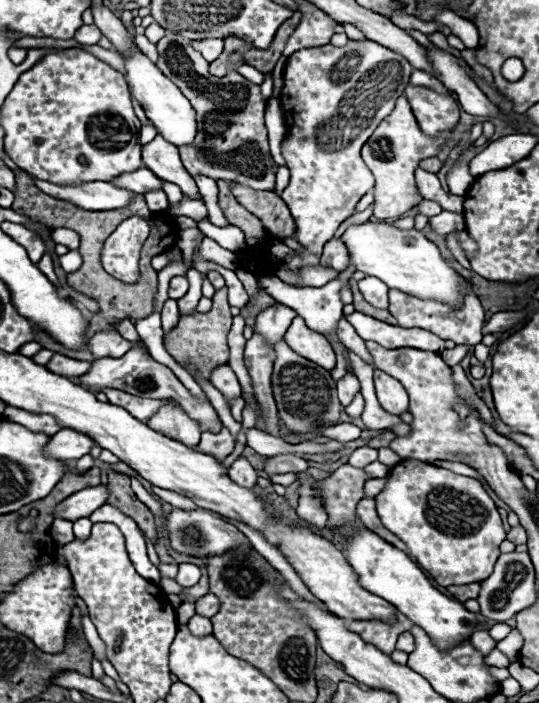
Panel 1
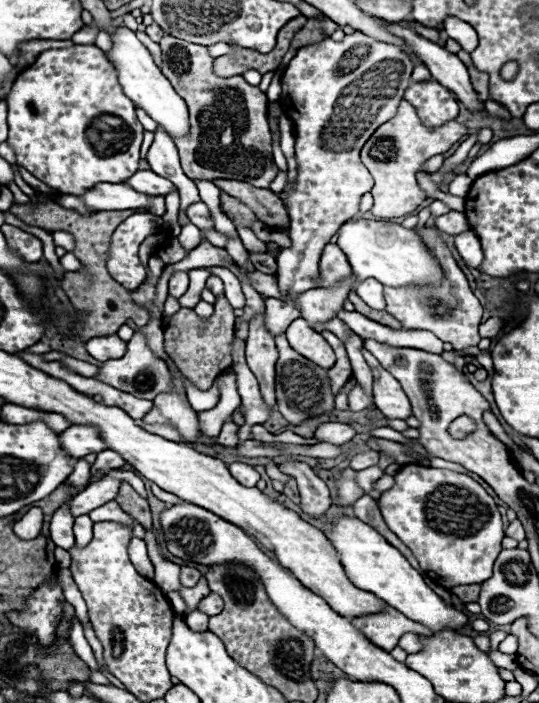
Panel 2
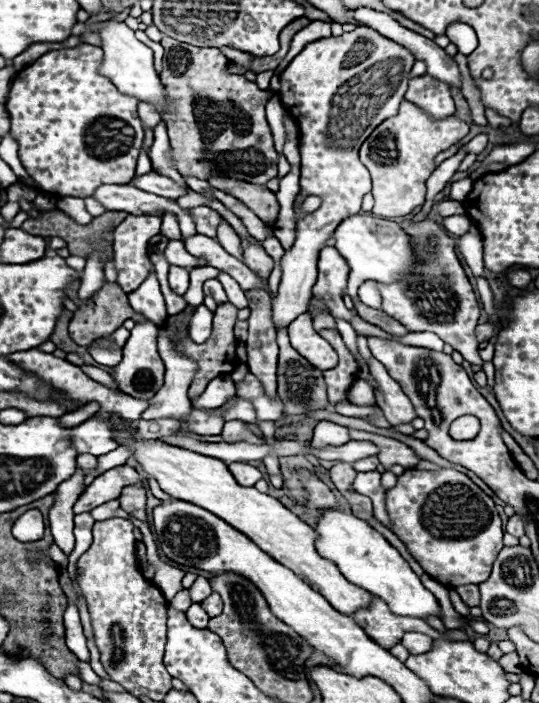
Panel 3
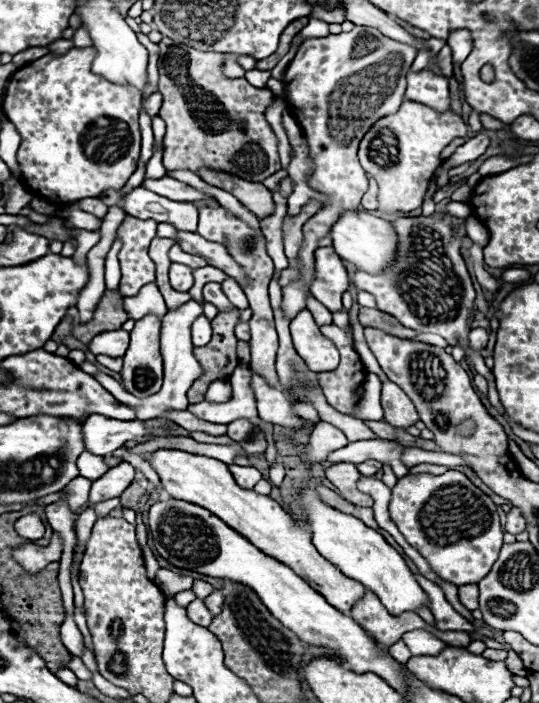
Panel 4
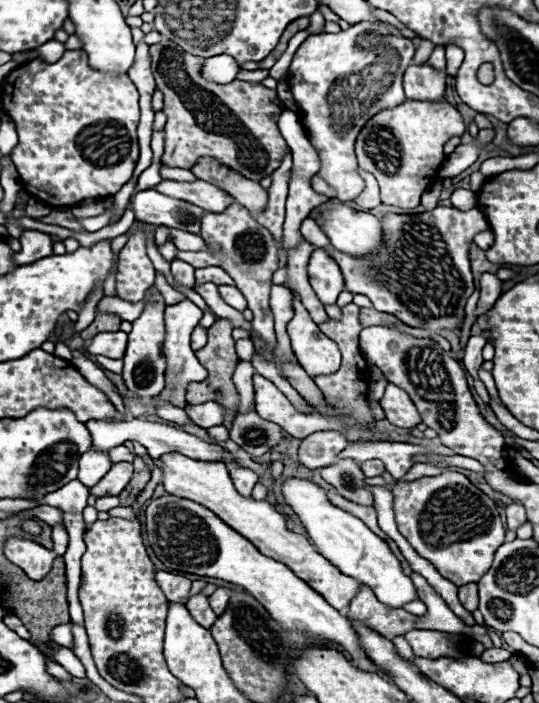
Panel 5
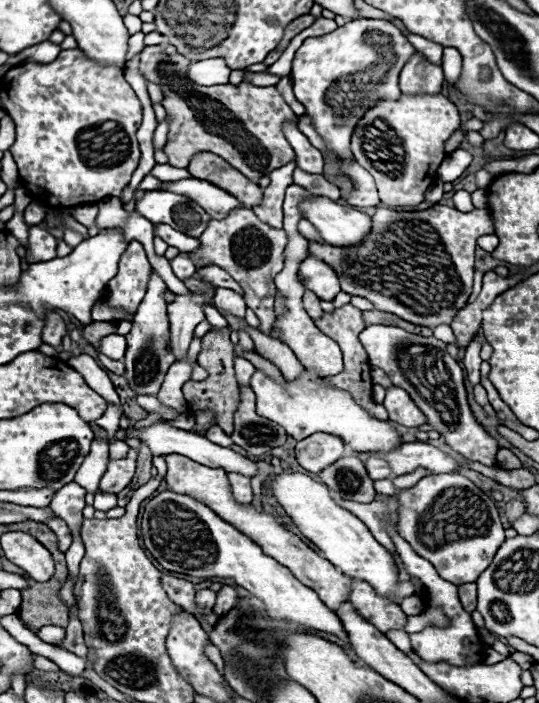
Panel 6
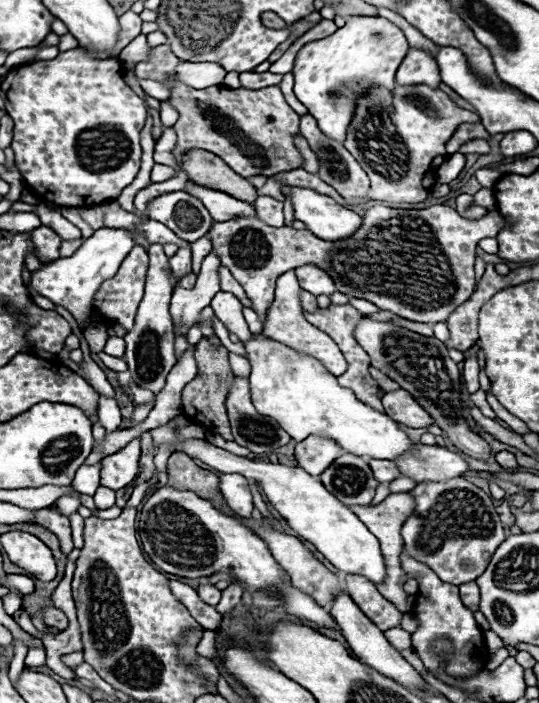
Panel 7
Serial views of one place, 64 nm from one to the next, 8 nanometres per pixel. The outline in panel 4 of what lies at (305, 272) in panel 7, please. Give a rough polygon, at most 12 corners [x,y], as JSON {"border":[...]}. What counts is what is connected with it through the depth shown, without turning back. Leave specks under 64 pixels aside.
{"border":[[328,248],[314,252],[312,294],[330,312],[342,310],[348,274]]}

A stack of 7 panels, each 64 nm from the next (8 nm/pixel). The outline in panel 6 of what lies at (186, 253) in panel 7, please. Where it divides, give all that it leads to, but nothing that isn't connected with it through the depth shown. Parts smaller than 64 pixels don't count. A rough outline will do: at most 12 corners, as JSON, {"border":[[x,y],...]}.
{"border":[[180,252],[170,260],[180,280],[196,272],[190,256]]}

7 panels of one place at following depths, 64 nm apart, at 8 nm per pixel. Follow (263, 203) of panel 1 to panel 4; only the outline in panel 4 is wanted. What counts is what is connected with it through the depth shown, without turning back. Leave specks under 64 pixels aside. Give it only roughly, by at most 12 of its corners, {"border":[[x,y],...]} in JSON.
{"border":[[198,168],[204,182],[234,194],[260,218],[274,210],[272,192],[234,174]]}

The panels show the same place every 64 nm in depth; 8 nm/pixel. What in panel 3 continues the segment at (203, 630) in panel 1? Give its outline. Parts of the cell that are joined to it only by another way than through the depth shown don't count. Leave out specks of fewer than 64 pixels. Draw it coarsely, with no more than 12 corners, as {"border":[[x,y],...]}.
{"border":[[200,602],[186,610],[186,616],[196,628],[208,626],[206,610]]}

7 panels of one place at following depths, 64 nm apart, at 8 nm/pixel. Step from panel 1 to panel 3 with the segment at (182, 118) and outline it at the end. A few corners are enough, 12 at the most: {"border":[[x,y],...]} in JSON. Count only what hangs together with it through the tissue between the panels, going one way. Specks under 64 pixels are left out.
{"border":[[116,16],[96,30],[98,72],[162,114],[152,50]]}

